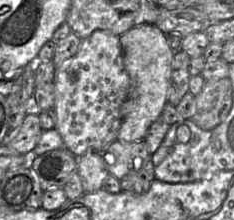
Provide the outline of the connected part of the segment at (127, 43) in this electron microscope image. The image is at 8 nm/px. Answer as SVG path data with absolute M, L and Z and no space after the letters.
M140 24L120 35L123 63L130 80L129 92L121 106L121 126L116 141L136 142L144 139L150 125L162 114L175 53L167 42L167 34L154 24Z

